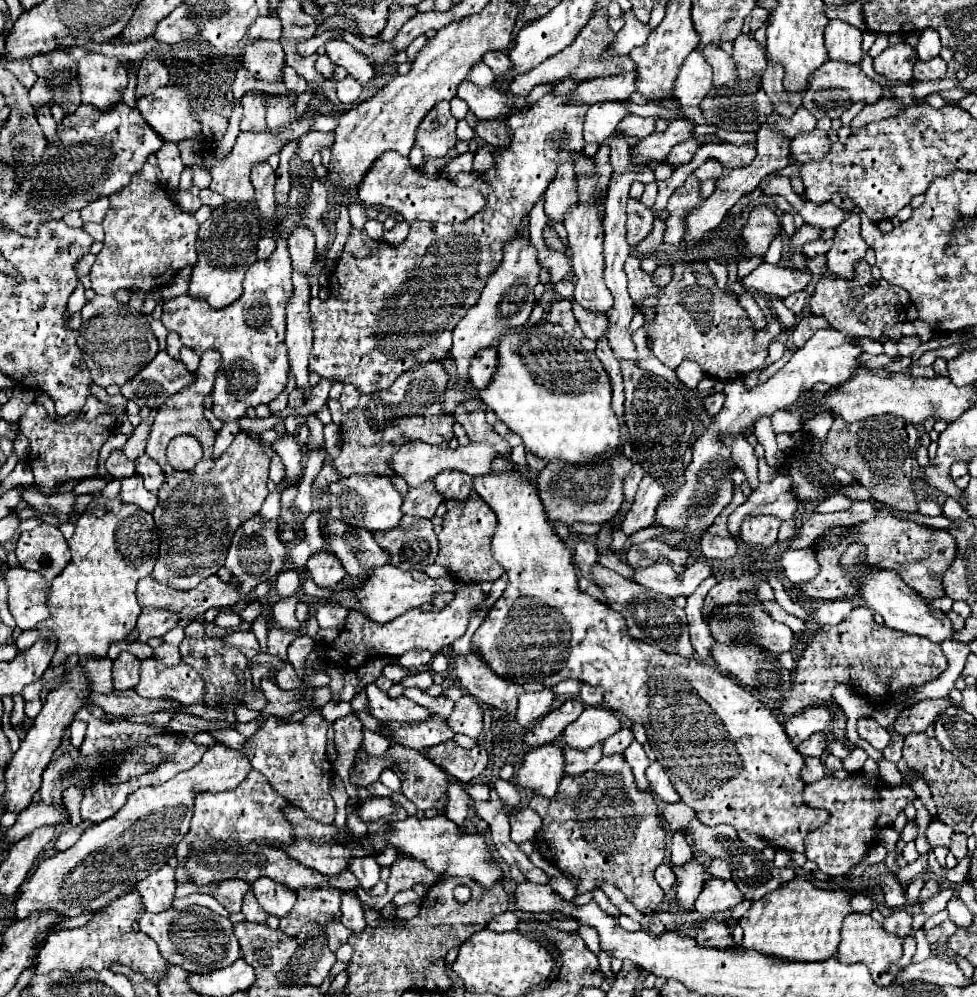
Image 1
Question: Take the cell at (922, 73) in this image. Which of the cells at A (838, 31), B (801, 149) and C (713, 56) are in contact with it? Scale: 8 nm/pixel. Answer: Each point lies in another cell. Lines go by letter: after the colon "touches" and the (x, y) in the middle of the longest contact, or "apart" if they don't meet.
A: apart
B: apart
C: apart

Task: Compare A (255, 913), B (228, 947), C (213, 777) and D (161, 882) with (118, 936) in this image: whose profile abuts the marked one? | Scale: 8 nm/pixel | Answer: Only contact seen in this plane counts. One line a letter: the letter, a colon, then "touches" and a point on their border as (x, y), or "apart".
A: apart
B: touches (156, 944)
C: touches (113, 900)
D: touches (141, 898)

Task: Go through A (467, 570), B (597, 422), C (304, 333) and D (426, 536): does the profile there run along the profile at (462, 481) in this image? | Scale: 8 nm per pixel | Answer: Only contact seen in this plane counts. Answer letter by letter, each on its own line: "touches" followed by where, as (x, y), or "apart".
A: touches (459, 498)
B: apart
C: apart
D: apart

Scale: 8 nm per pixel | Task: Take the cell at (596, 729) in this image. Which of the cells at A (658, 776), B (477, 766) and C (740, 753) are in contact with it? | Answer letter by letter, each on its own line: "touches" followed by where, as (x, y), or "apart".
A: apart
B: apart
C: touches (610, 709)

